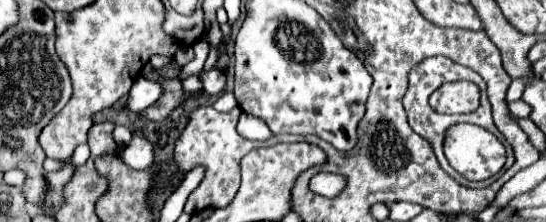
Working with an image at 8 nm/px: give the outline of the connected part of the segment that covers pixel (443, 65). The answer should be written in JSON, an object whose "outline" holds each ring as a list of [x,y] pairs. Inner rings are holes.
{"outline":[[[433,56],[433,58],[427,58],[427,60],[423,60],[419,66],[415,66],[415,68],[411,70],[411,74],[409,74],[409,88],[407,88],[407,94],[403,96],[403,106],[405,106],[405,112],[407,112],[407,118],[409,118],[411,128],[413,128],[419,136],[423,136],[425,140],[429,140],[429,142],[433,144],[433,150],[435,150],[435,156],[437,156],[441,168],[447,170],[451,176],[455,174],[455,170],[453,170],[449,162],[445,160],[445,154],[443,150],[441,150],[441,144],[443,144],[443,138],[445,138],[445,130],[447,130],[451,124],[457,124],[457,122],[477,124],[477,126],[487,128],[489,132],[493,132],[493,134],[505,144],[503,134],[501,134],[501,132],[497,130],[497,126],[493,124],[491,106],[489,106],[489,100],[487,100],[487,90],[485,90],[483,78],[481,78],[475,70],[457,64],[457,62],[453,62],[451,58],[447,58],[447,56]],[[451,80],[471,80],[471,82],[475,82],[475,84],[481,88],[481,106],[479,106],[479,110],[475,110],[473,114],[463,114],[463,116],[441,116],[441,114],[433,112],[433,108],[431,108],[429,102],[427,102],[429,96],[431,96],[431,92],[437,90],[443,82],[451,82]]]}

